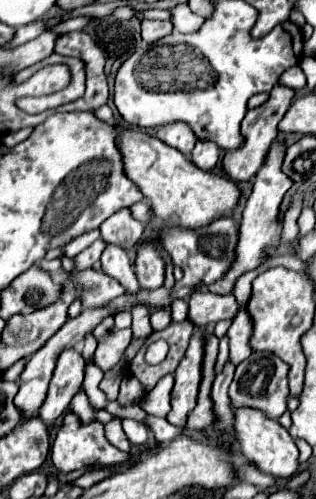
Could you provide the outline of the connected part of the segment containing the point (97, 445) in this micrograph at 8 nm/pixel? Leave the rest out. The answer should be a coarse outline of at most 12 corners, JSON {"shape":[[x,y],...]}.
{"shape":[[70,408],[50,458],[60,472],[128,462],[102,422],[82,424]]}

